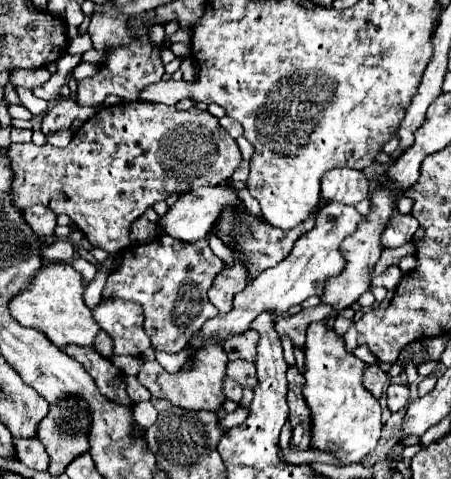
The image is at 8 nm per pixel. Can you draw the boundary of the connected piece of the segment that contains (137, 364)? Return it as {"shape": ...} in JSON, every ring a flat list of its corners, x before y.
{"shape":[[112,356,112,364,122,370,124,376,136,376,144,364,144,358,132,356]]}

